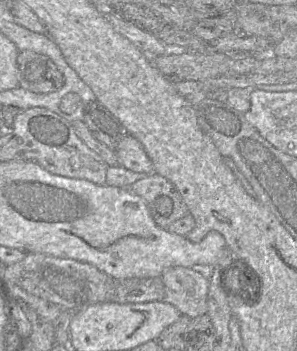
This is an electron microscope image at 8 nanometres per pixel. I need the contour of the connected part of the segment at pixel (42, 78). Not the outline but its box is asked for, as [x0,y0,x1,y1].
[17,50,64,94]

